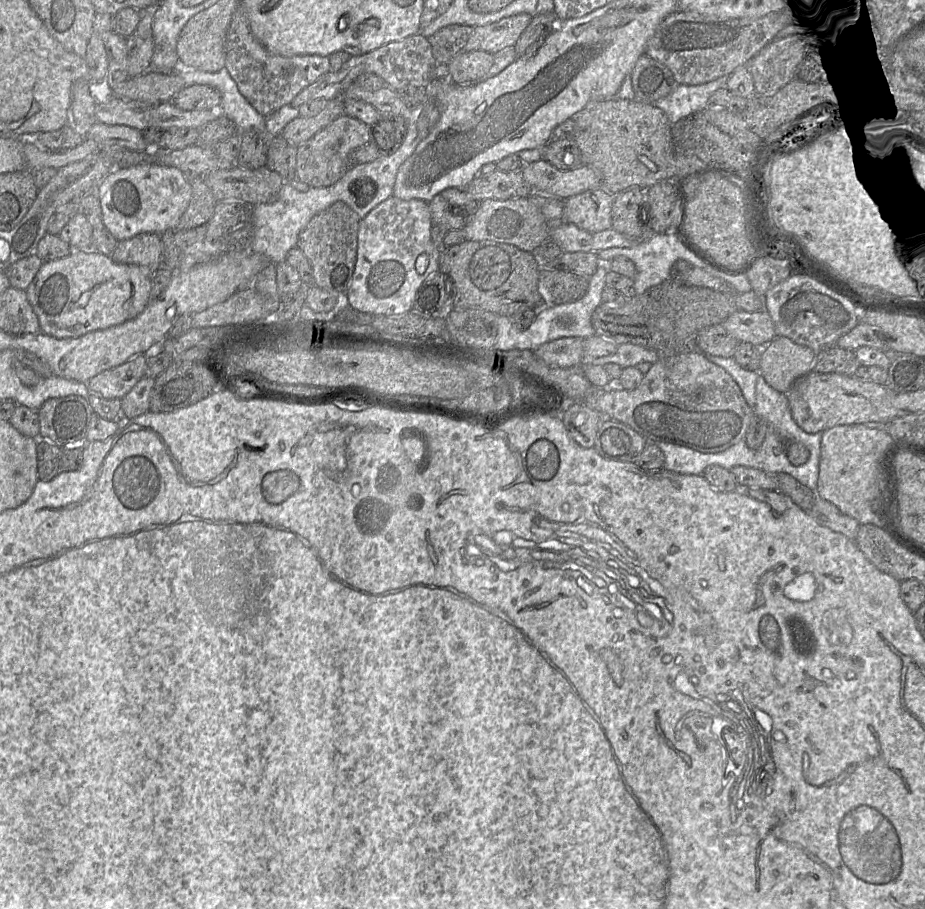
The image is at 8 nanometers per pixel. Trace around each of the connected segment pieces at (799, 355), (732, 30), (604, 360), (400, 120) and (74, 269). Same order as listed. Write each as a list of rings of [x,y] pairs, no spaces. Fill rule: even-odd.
[[[784,336],[762,347],[759,375],[774,390],[787,393],[793,383],[814,369],[814,350]]]
[[[677,10],[662,20],[647,43],[645,55],[667,66],[678,84],[698,85],[730,75],[738,66],[751,60],[786,28],[787,14],[721,19]]]
[[[622,344],[619,345],[617,351],[611,355],[585,361],[592,361],[592,363],[602,366],[608,363],[615,363],[621,368],[635,366],[643,375],[646,375],[652,364],[658,361],[658,355],[653,350],[637,345]]]
[[[381,115],[376,123],[371,125],[371,141],[380,156],[391,155],[398,150],[407,137],[408,122],[402,116]]]
[[[92,247],[73,249],[73,252],[64,258],[43,262],[25,291],[38,317],[41,332],[57,339],[77,338],[91,331],[122,324],[138,316],[151,300],[152,275],[140,266],[117,263],[111,256]]]

